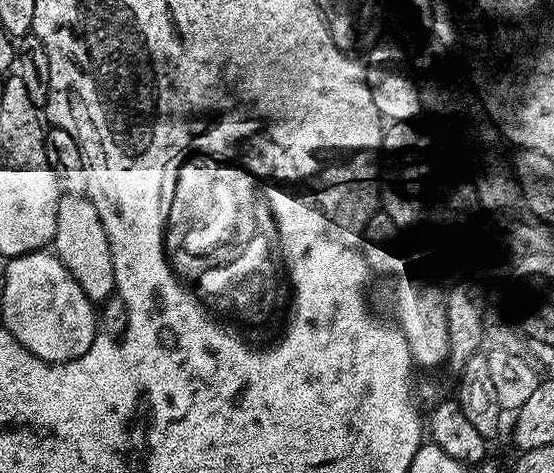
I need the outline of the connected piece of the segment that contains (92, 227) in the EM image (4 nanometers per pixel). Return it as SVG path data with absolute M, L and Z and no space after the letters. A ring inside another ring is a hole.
M61 195L58 202L58 226L54 241L54 254L66 266L66 270L78 282L82 294L93 302L104 300L116 292L116 275L114 274L114 258L110 250L110 242L106 230L102 226L102 218L87 195Z

